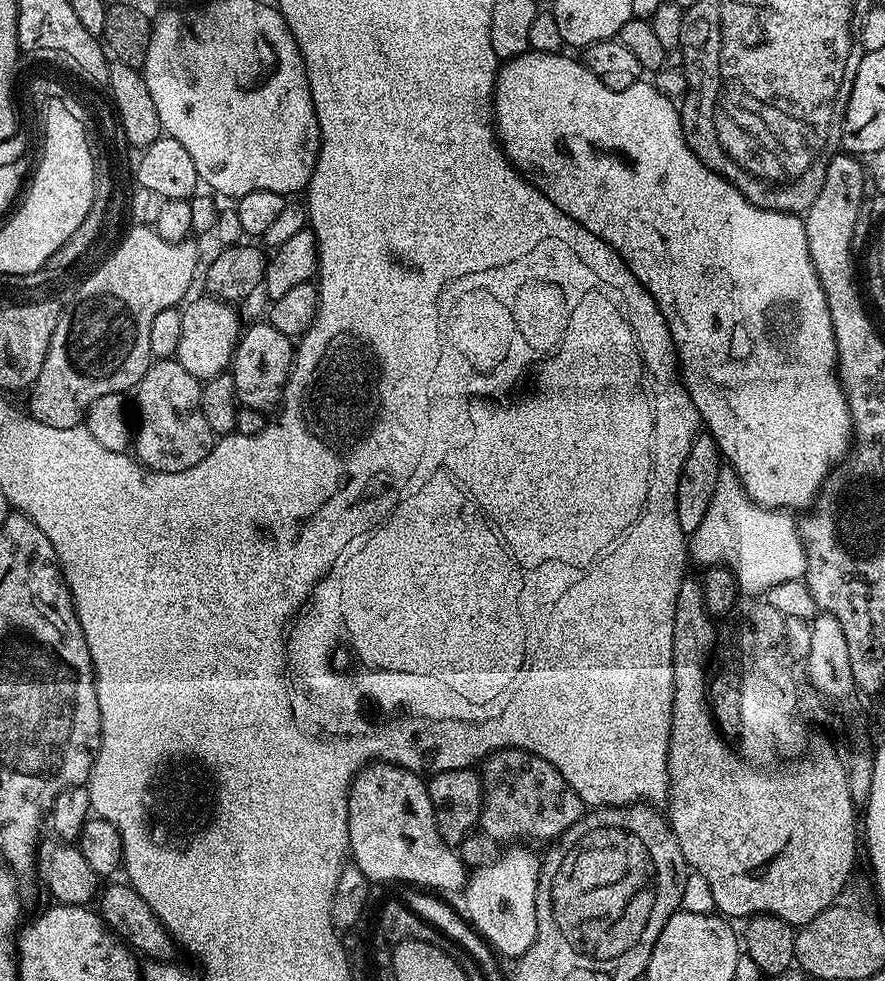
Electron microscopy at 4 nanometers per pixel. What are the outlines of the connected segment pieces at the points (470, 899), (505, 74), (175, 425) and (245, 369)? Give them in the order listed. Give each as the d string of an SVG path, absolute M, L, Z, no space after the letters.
M512 846L501 851L494 862L475 869L462 889L467 919L501 957L523 956L536 937L536 891L542 860L528 848Z
M526 51L507 61L496 73L494 97L494 127L508 160L546 198L558 206L574 222L586 226L590 234L602 238L628 264L629 270L642 287L656 300L660 313L668 323L672 342L676 346L682 379L698 410L707 435L716 440L720 455L727 467L735 472L736 479L755 504L764 508L781 510L808 510L815 505L830 473L847 457L853 443L852 411L848 409L848 397L840 385L840 374L836 367L836 335L830 322L830 310L822 282L814 270L810 258L810 246L806 238L804 221L791 212L775 212L751 204L732 185L731 179L719 176L708 169L687 145L680 125L678 104L663 96L652 84L641 82L626 86L626 90L610 90L579 59L571 60L563 54Z
M175 358L157 359L134 389L138 423L134 428L134 456L154 472L177 472L198 466L210 454L214 434L202 408L202 384Z
M267 322L252 324L249 328L247 325L241 331L230 365L230 375L234 378L236 395L241 405L261 410L275 409L281 403L293 363L293 337L282 334L282 330L274 330L274 326Z

